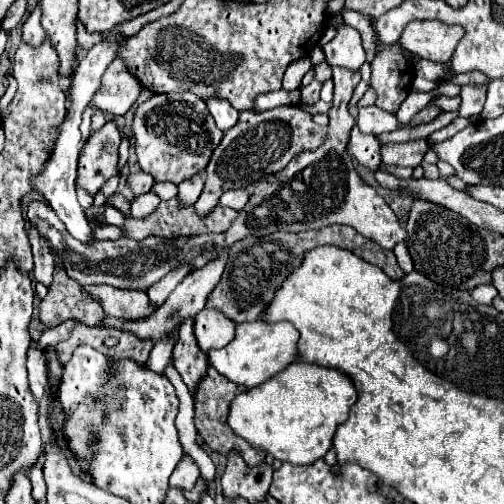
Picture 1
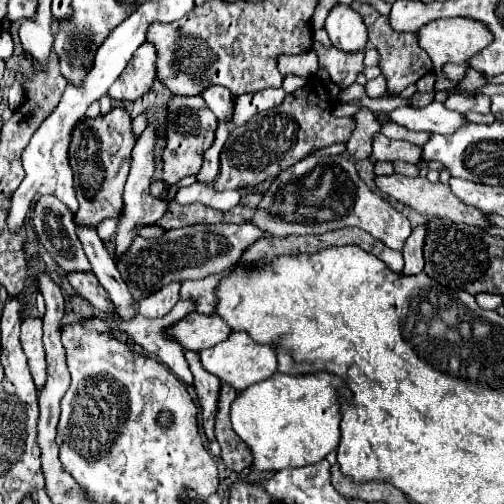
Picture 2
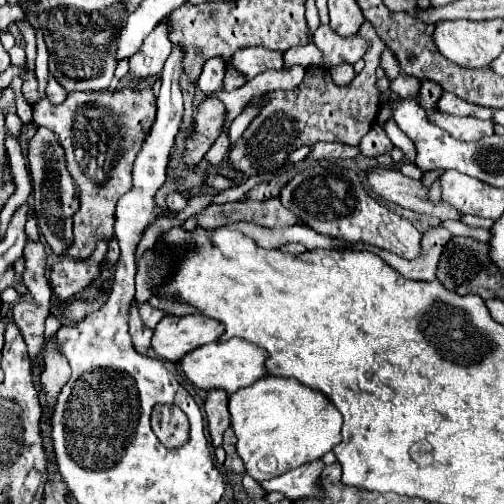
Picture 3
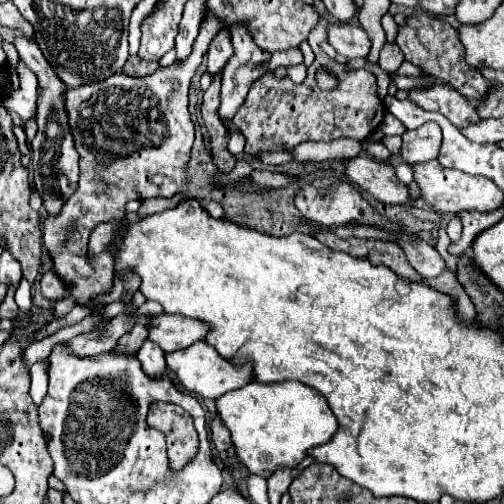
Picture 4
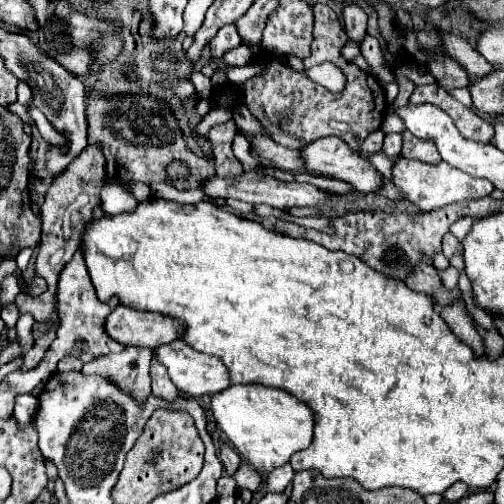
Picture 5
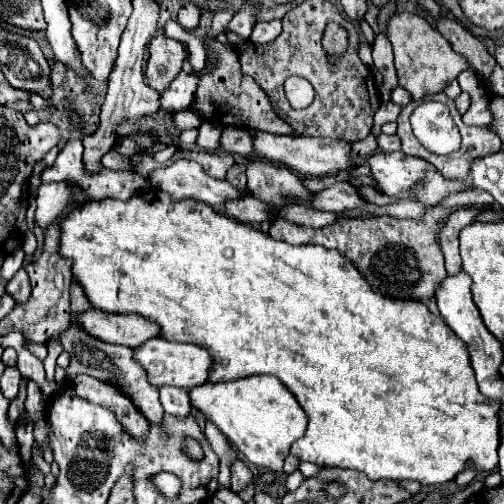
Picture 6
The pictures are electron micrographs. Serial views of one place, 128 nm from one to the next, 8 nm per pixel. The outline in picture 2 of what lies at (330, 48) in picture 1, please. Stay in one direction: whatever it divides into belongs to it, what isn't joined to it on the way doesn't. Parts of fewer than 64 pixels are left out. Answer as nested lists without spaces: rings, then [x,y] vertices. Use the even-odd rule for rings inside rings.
[[[334,4],[326,18],[326,32],[332,44],[344,52],[362,50],[368,40],[368,30],[360,14],[346,4]]]

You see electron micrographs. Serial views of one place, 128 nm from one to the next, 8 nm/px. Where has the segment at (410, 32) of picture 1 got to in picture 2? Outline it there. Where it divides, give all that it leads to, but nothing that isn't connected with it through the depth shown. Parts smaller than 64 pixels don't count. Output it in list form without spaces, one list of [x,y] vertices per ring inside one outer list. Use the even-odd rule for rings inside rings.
[[[444,18],[444,20],[434,20],[432,24],[426,24],[418,32],[420,46],[430,54],[432,62],[436,68],[442,68],[444,64],[468,64],[476,54],[480,54],[484,48],[492,44],[492,32],[480,24],[478,20],[472,18]]]

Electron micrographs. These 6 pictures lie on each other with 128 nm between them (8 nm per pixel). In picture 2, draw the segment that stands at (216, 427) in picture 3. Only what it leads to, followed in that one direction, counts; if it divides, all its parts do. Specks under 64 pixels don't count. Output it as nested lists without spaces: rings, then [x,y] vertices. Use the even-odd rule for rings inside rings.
[[[186,352],[184,354],[190,370],[194,374],[194,388],[198,394],[198,402],[202,408],[202,424],[204,424],[204,432],[206,436],[214,442],[216,434],[214,434],[214,422],[216,422],[216,414],[218,414],[218,398],[220,398],[220,380],[216,380],[216,376],[212,376],[210,372],[206,372],[204,368],[200,368],[200,360],[196,360],[196,352]]]

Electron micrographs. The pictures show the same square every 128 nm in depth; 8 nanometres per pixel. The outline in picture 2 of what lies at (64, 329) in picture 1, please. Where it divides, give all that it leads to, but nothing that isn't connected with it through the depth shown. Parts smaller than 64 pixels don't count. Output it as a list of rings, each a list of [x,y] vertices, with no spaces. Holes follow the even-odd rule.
[[[180,300],[180,302],[176,304],[176,308],[174,308],[168,316],[164,316],[164,318],[160,318],[160,320],[148,320],[148,318],[144,318],[144,316],[138,314],[136,320],[128,320],[128,322],[126,322],[126,320],[118,320],[118,322],[114,322],[114,320],[102,320],[102,318],[96,318],[96,316],[94,316],[94,318],[86,320],[84,326],[86,326],[88,330],[96,330],[96,332],[110,332],[110,330],[114,330],[114,328],[128,332],[128,334],[132,336],[132,340],[136,340],[146,352],[154,354],[154,356],[156,356],[162,364],[166,364],[184,384],[192,386],[192,372],[190,372],[190,368],[188,368],[188,362],[186,362],[186,358],[184,358],[184,352],[182,352],[180,344],[168,340],[166,334],[164,334],[164,330],[166,330],[168,326],[172,326],[174,322],[178,322],[180,318],[184,318],[184,316],[190,314],[190,312],[194,312],[194,304],[192,304],[190,300]]]

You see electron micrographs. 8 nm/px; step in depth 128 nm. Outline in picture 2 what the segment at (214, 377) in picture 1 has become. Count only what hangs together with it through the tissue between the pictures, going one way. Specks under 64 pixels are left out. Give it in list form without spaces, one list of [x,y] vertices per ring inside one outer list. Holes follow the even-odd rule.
[[[222,384],[220,390],[220,416],[216,416],[216,440],[222,448],[222,462],[234,472],[244,472],[252,464],[252,454],[248,446],[230,426],[230,404],[236,398],[236,390]]]

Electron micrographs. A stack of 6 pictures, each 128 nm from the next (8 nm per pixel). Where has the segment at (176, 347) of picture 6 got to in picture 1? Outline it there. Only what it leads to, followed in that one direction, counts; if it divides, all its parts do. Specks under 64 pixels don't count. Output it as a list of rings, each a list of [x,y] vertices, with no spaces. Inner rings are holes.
[[[262,320],[256,322],[244,322],[236,326],[236,336],[230,344],[226,344],[220,350],[210,350],[208,352],[208,362],[228,380],[234,384],[252,388],[280,370],[284,370],[288,364],[296,360],[296,342],[298,342],[298,330],[290,322],[276,322],[276,324],[266,324]]]

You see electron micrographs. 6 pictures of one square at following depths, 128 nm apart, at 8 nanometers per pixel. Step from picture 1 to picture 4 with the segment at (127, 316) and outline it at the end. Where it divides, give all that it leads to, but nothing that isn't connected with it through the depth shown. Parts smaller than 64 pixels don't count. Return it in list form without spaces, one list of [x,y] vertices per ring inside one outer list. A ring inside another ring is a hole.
[[[46,272],[46,274],[42,276],[40,288],[42,288],[44,298],[48,298],[48,300],[52,300],[52,302],[64,298],[64,286],[60,284],[60,280],[56,280],[56,274],[54,274],[54,272]]]

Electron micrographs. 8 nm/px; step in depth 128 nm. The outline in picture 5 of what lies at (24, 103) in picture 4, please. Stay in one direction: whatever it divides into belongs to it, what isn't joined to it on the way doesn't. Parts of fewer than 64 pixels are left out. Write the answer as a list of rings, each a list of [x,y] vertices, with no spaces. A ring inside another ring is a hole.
[[[30,104],[30,108],[28,108],[28,112],[30,112],[30,116],[32,116],[32,120],[34,120],[34,124],[38,124],[38,130],[40,130],[40,134],[50,142],[50,144],[54,144],[56,148],[62,148],[64,152],[66,152],[66,146],[68,146],[68,140],[62,136],[62,132],[58,132],[50,122],[48,122],[48,118],[38,110],[38,108],[34,108],[32,104]]]

